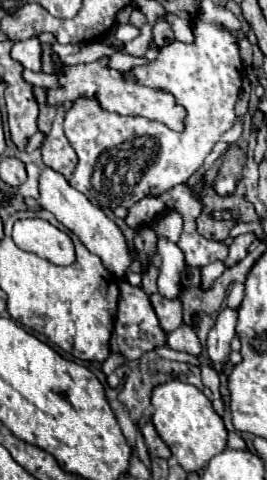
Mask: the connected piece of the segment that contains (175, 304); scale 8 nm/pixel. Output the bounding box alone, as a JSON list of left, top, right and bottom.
[151,293,183,333]

